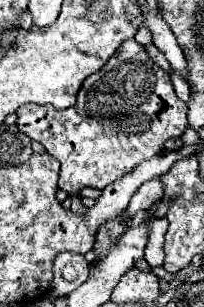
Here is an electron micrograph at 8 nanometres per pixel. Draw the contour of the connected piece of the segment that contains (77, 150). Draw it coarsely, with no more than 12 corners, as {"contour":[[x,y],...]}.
{"contour":[[127,39],[73,107],[27,103],[19,131],[103,189],[185,131],[187,105]]}

